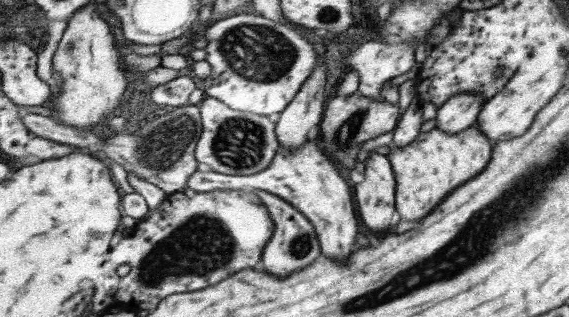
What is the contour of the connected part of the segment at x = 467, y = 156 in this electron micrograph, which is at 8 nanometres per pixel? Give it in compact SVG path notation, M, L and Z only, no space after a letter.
M476 124L454 135L431 129L430 132L417 135L414 143L406 148L390 145L388 158L395 169L397 180L398 215L402 216L404 222L422 220L456 187L475 178L490 159L492 147L492 142L479 132Z

